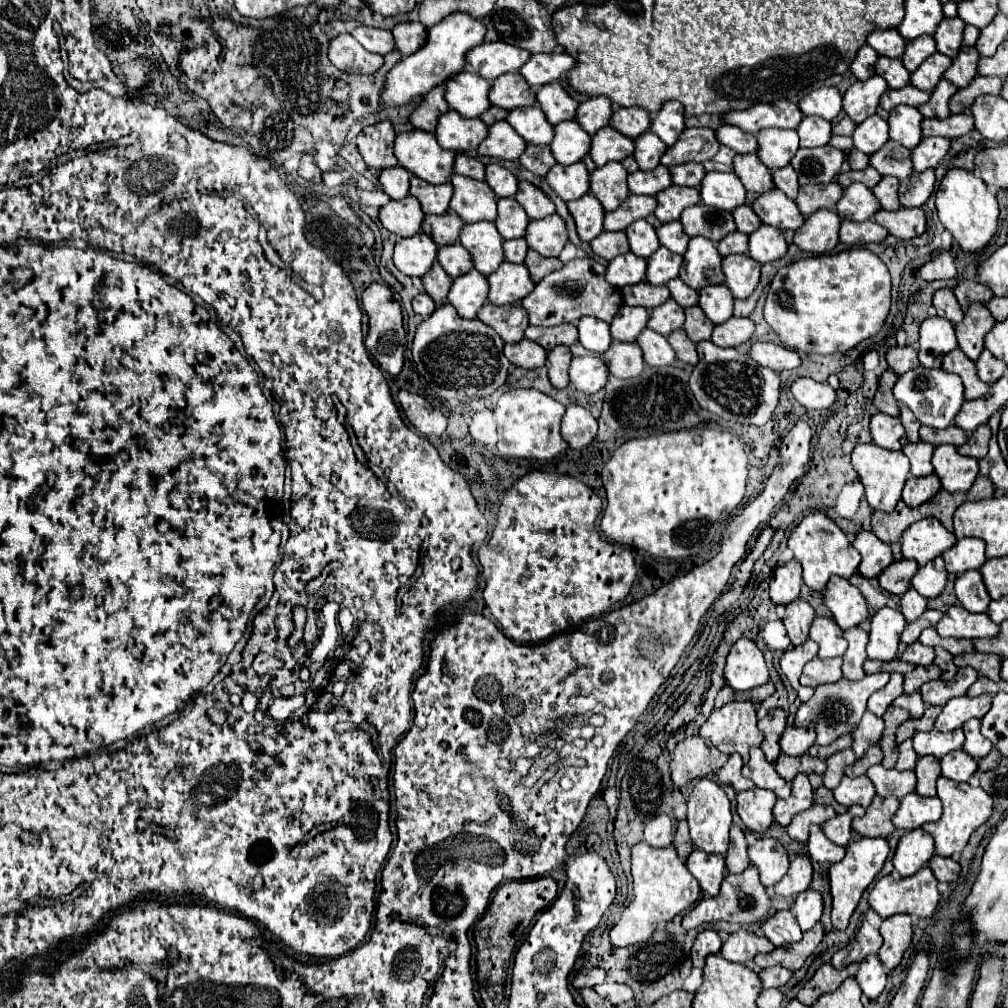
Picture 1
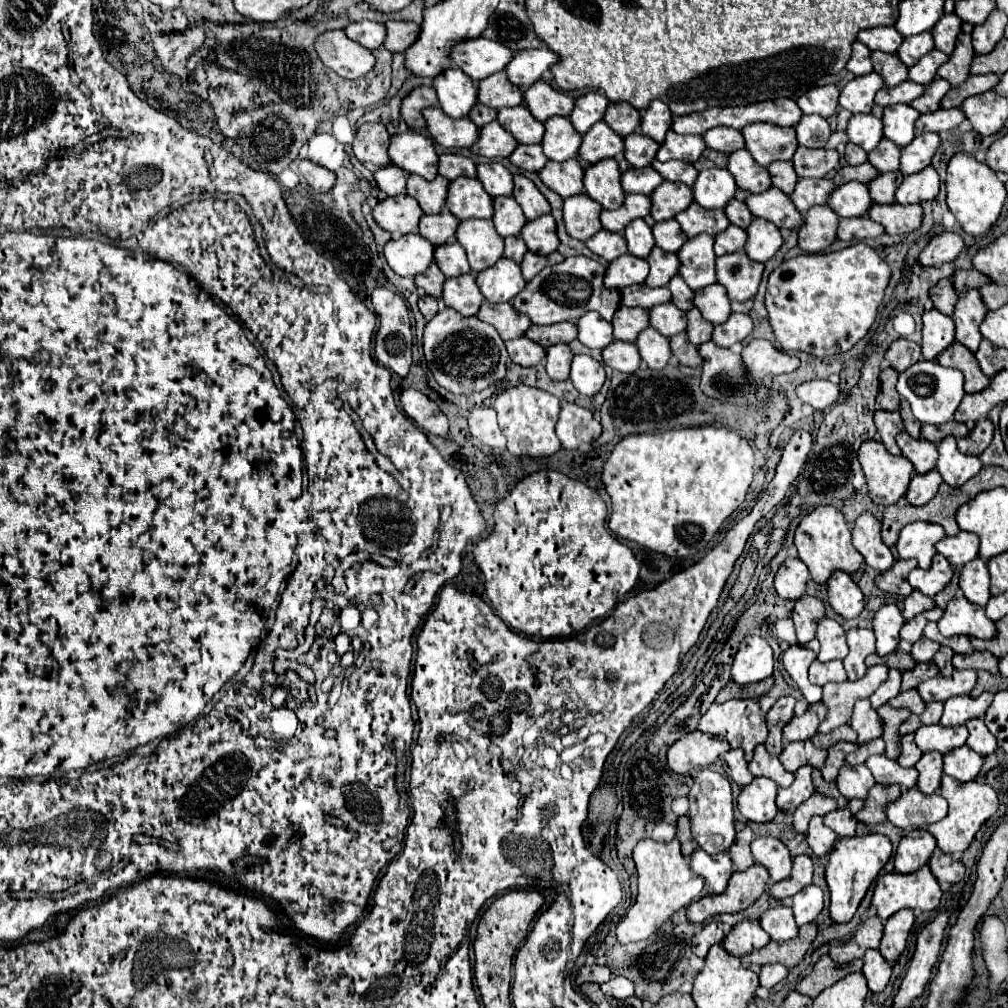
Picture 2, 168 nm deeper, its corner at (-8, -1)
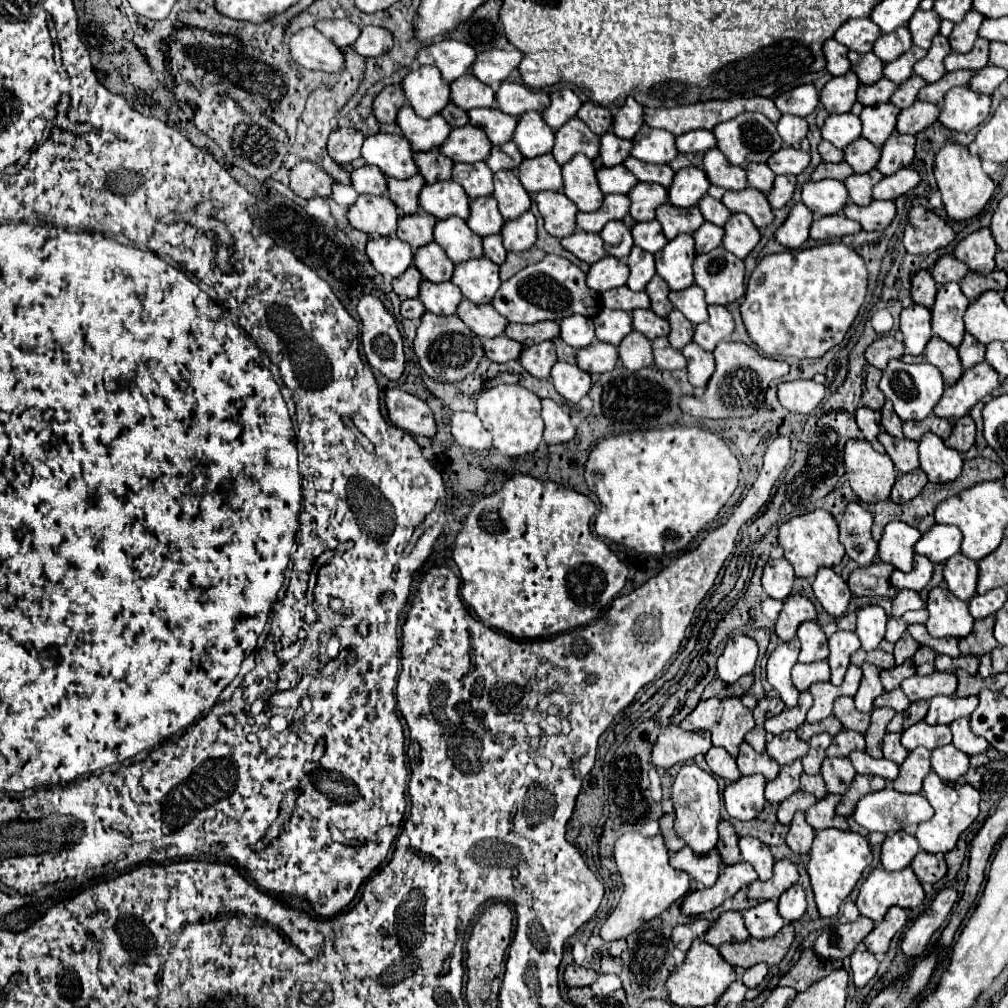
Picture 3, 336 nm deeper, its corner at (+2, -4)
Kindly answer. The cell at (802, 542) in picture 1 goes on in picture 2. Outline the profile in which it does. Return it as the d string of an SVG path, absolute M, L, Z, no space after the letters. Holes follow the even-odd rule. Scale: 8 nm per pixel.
M830 505L828 507L816 507L812 513L808 513L800 521L800 525L794 531L794 545L798 549L798 557L806 563L812 579L820 585L826 583L834 571L842 569L846 573L854 573L864 563L862 555L850 543L850 529L844 521L844 515Z

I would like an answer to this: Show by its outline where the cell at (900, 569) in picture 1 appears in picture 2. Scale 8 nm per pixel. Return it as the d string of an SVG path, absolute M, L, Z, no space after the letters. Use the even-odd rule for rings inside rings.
M898 559L888 571L882 571L874 577L874 583L880 591L884 593L892 593L892 595L900 595L906 597L908 593L912 593L912 587L908 585L906 577L908 573L916 567L916 561L912 559Z

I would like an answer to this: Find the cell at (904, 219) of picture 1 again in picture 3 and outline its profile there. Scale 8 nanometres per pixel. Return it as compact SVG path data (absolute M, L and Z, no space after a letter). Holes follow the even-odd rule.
M872 200L868 206L858 206L854 202L848 202L844 208L844 214L856 222L862 224L864 230L886 230L892 220L896 218L896 204L886 200Z

